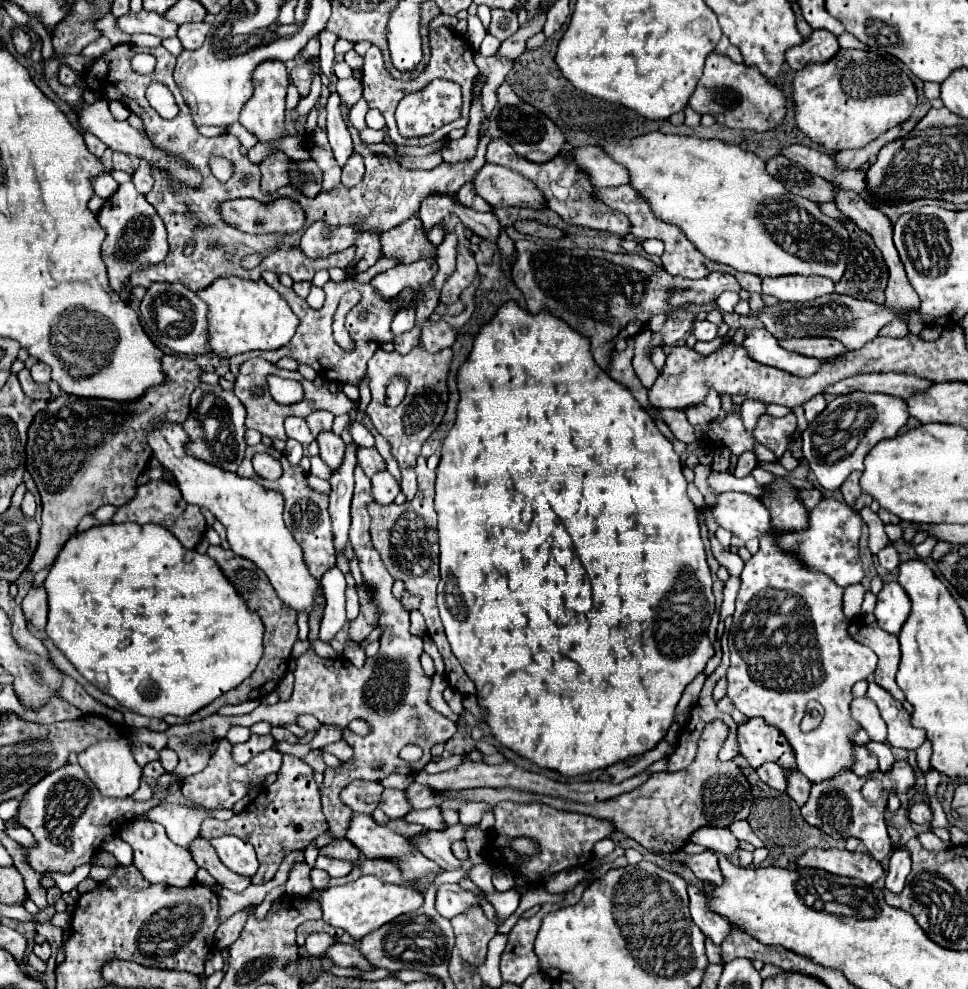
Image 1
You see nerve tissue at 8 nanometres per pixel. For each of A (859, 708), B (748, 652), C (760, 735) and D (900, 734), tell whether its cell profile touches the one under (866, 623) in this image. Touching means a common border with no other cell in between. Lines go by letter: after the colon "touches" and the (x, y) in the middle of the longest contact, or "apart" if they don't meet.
A: apart
B: touches (864, 645)
C: apart
D: touches (887, 691)

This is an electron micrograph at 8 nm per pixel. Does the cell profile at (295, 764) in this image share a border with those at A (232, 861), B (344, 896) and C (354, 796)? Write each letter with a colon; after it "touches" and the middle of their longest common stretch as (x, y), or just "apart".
A: touches (244, 841)
B: apart
C: apart

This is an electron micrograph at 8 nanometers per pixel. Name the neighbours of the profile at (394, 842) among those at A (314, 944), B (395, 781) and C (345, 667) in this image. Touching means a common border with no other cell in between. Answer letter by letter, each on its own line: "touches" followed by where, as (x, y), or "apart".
A: apart
B: apart
C: touches (349, 825)

